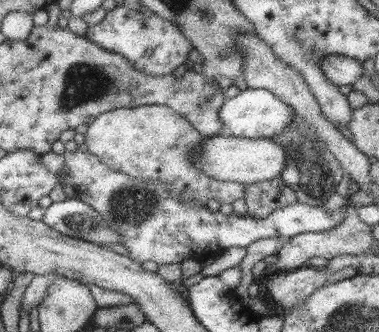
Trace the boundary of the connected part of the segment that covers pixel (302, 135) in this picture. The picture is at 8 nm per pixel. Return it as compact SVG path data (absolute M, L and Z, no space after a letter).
M292 111L291 121L280 132L269 136L269 139L283 150L285 159L279 177L294 191L296 200L310 206L324 204L334 194L335 186L342 180L344 172L312 126Z

